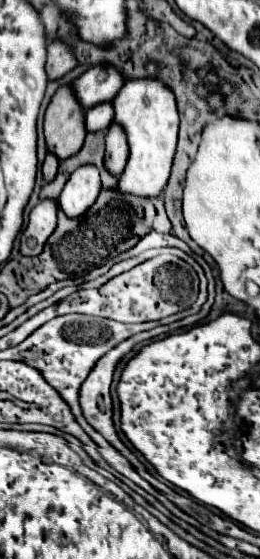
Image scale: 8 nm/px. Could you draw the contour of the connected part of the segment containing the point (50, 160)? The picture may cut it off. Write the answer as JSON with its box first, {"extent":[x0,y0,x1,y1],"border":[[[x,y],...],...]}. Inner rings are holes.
{"extent":[42,153,58,181],"border":[[[46,153],[46,161],[42,165],[44,181],[52,181],[56,177],[56,171],[58,171],[58,157],[54,153]]]}

